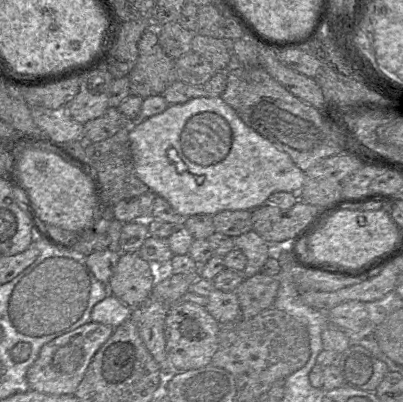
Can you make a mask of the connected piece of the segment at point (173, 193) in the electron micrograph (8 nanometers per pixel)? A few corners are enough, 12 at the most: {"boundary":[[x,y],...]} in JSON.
{"boundary":[[221,97],[128,122],[180,215],[254,210],[304,171]]}

